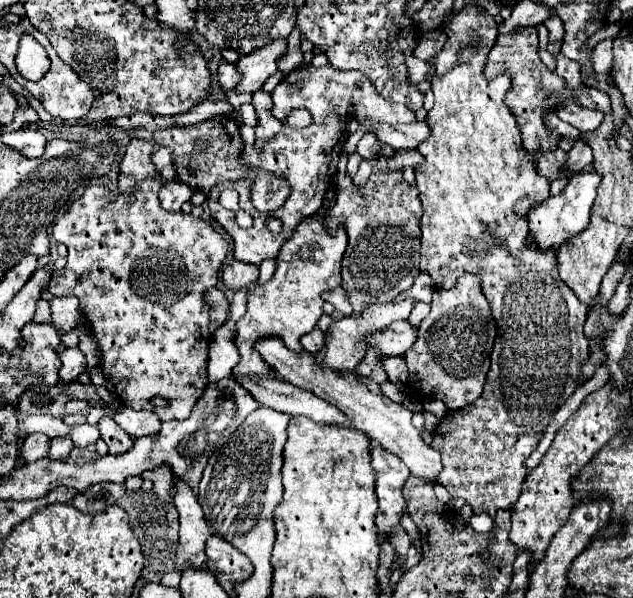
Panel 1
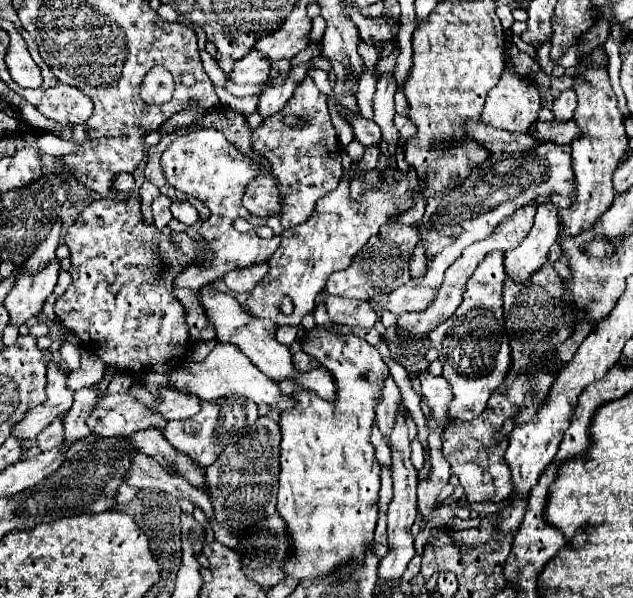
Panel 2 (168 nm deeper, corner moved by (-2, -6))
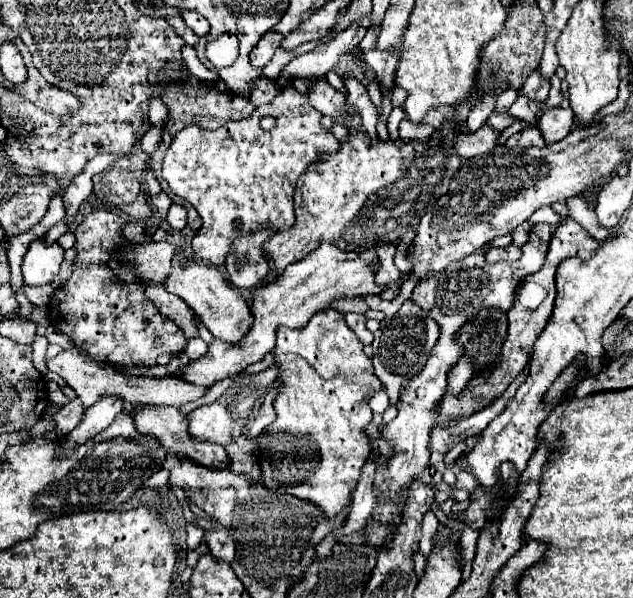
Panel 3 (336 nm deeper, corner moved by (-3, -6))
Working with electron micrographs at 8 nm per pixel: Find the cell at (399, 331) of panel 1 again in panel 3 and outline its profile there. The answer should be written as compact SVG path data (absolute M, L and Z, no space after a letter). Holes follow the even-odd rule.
M328 308L316 312L300 330L278 328L274 362L282 370L280 380L284 382L284 390L274 400L276 420L260 434L260 464L264 484L270 490L314 504L328 520L334 520L352 504L352 492L360 480L360 472L364 464L370 462L370 444L364 432L372 422L368 400L382 390L380 380L374 376L370 358L362 350L362 342L346 326L342 316L342 312Z

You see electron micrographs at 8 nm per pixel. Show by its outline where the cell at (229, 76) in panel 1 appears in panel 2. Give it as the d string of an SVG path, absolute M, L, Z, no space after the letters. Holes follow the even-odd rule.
M253 48L235 64L229 78L235 84L263 84L269 78L269 62L265 56L261 56L261 52L255 52Z

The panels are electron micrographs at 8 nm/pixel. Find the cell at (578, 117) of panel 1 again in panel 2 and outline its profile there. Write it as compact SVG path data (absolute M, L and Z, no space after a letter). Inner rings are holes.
M567 120L567 122L551 122L551 124L543 124L539 122L539 126L533 126L529 130L529 134L539 140L541 144L543 142L555 142L555 144L569 144L577 134L579 134L579 128L573 120Z

